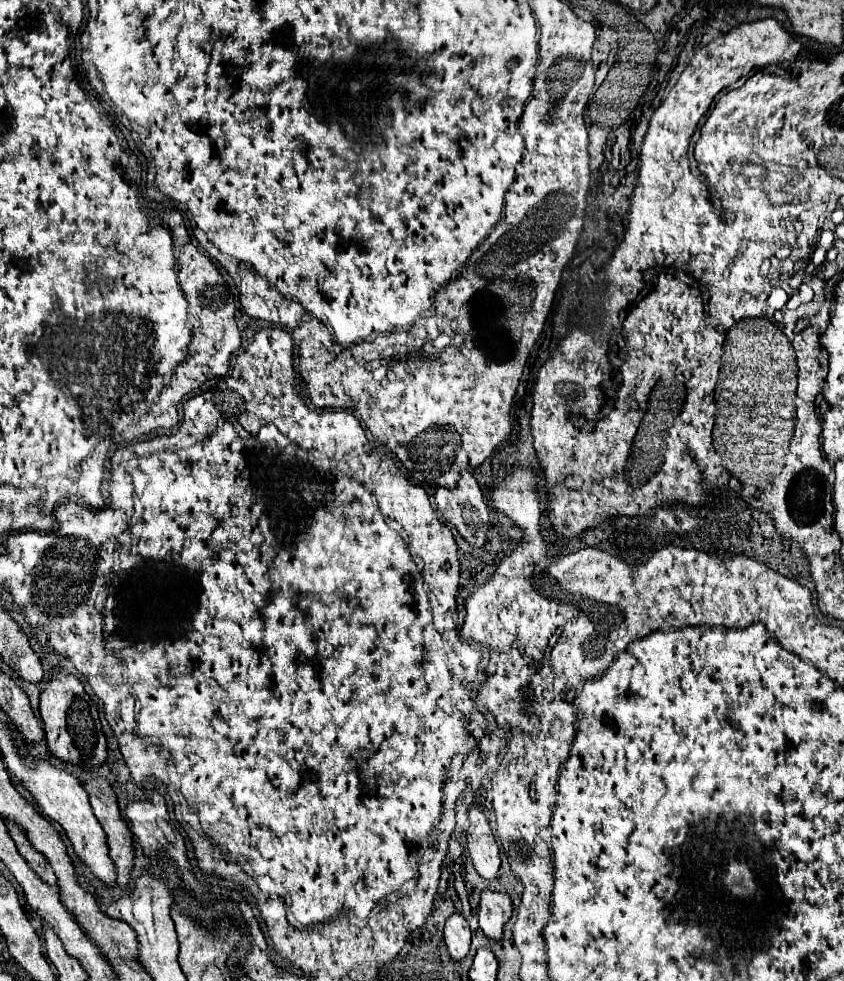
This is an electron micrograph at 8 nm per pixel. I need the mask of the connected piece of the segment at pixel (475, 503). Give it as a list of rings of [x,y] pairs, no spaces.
[[[462,473],[462,479],[454,489],[438,487],[434,499],[442,517],[462,535],[464,541],[472,547],[482,547],[486,543],[488,507],[472,473]]]

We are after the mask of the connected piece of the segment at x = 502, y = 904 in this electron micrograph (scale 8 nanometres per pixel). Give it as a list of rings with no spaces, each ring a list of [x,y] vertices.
[[[484,891],[480,897],[480,929],[488,939],[502,939],[504,925],[512,917],[514,905],[506,893]]]

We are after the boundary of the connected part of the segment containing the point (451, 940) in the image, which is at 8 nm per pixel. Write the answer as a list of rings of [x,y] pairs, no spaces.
[[[454,913],[444,927],[444,941],[454,961],[460,961],[468,955],[470,939],[472,939],[472,931],[468,927],[468,921],[460,913]]]

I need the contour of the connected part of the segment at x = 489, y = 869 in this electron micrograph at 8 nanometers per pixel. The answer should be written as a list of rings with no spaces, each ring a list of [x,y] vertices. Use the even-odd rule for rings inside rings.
[[[474,805],[470,811],[470,829],[468,829],[468,853],[474,869],[484,879],[496,879],[500,869],[500,851],[494,839],[494,833],[488,825],[484,813]]]

